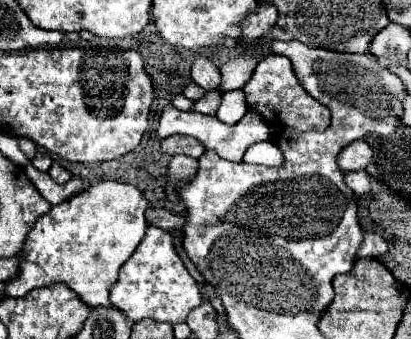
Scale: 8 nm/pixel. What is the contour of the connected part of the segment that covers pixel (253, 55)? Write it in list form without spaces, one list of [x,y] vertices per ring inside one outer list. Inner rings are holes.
[[[254,47],[250,51],[242,51],[236,59],[222,63],[220,73],[222,73],[222,87],[220,91],[232,91],[232,89],[242,89],[244,83],[250,79],[256,63],[260,61],[260,51]]]

